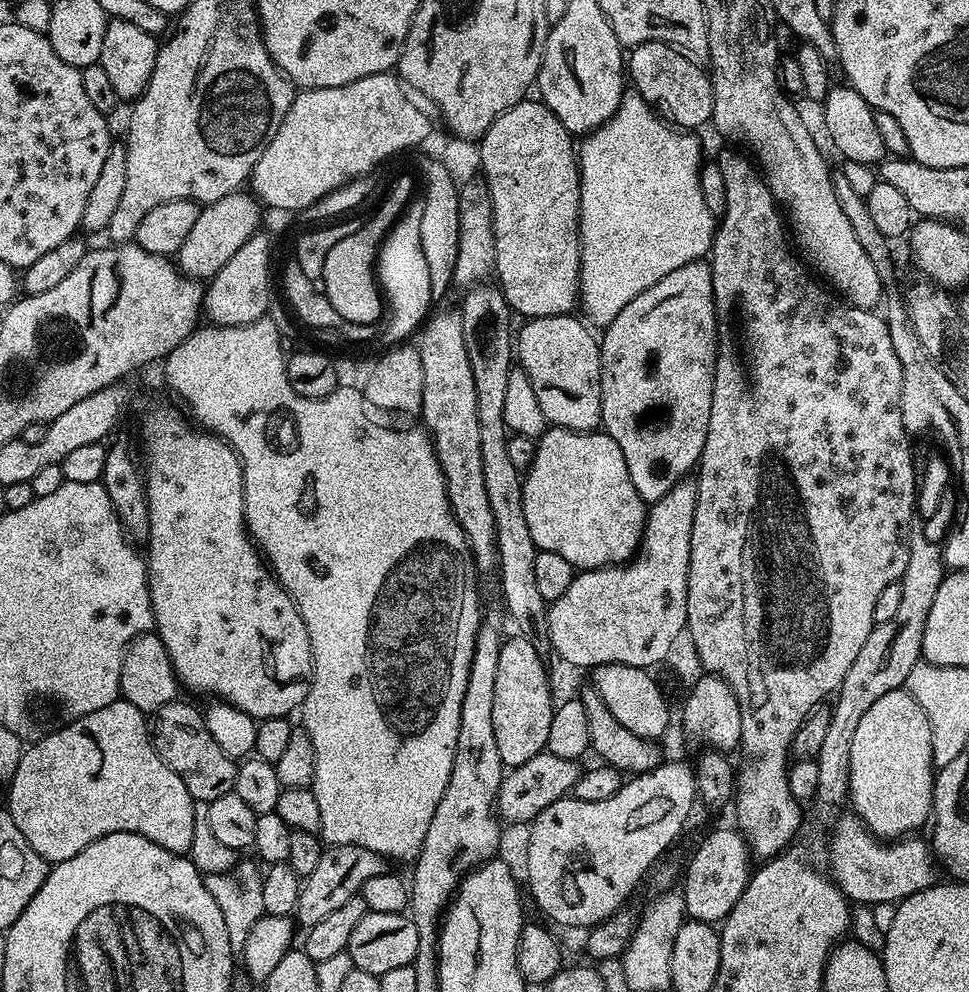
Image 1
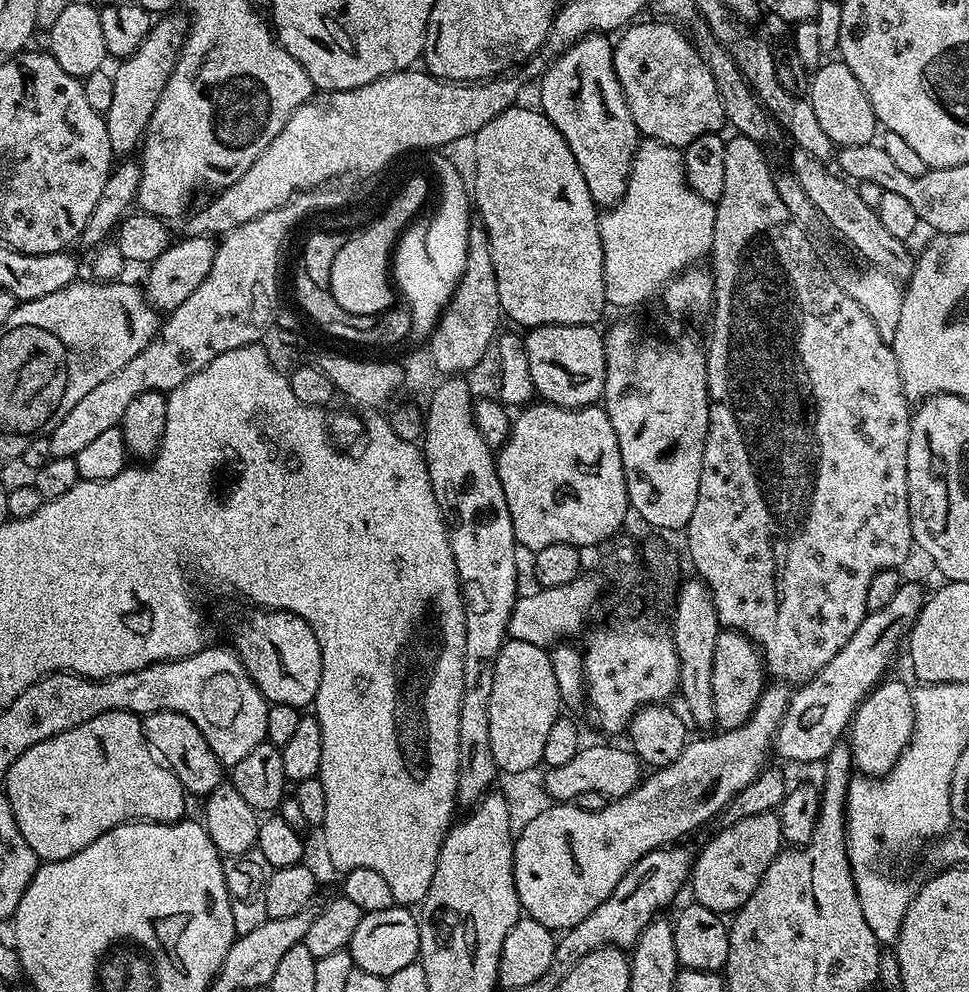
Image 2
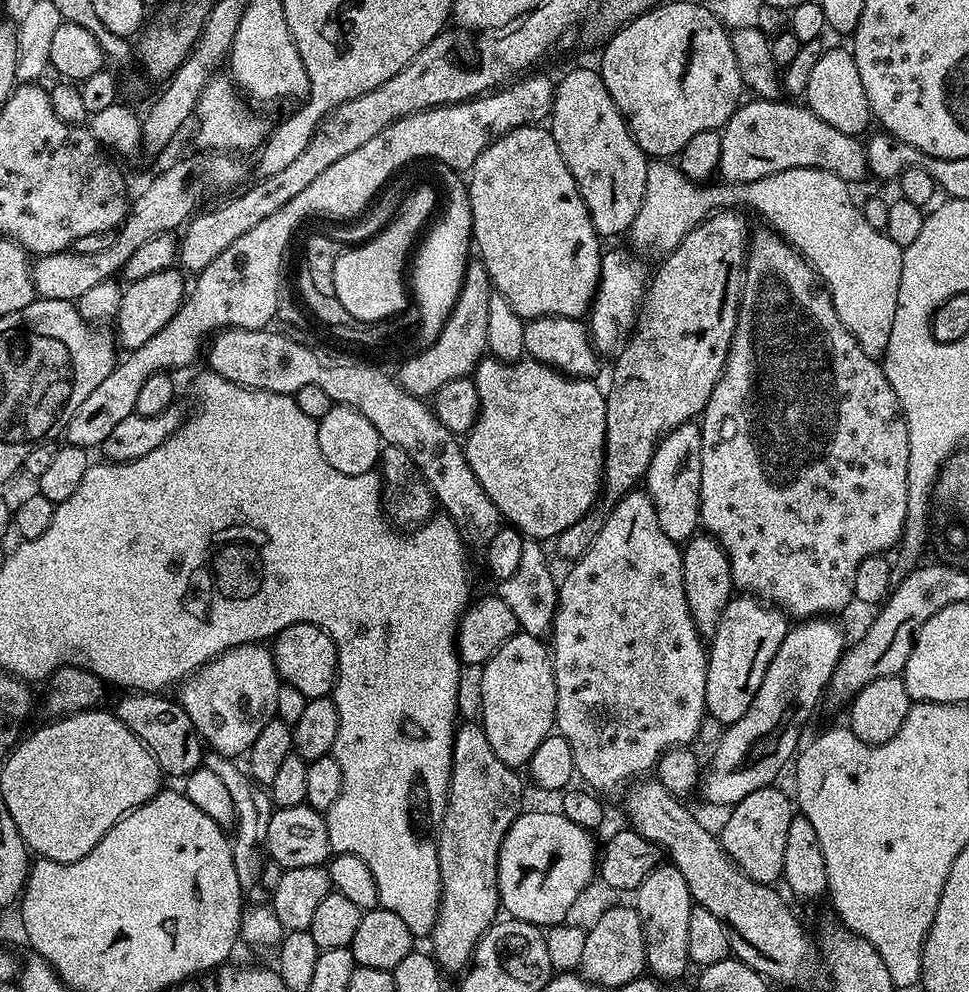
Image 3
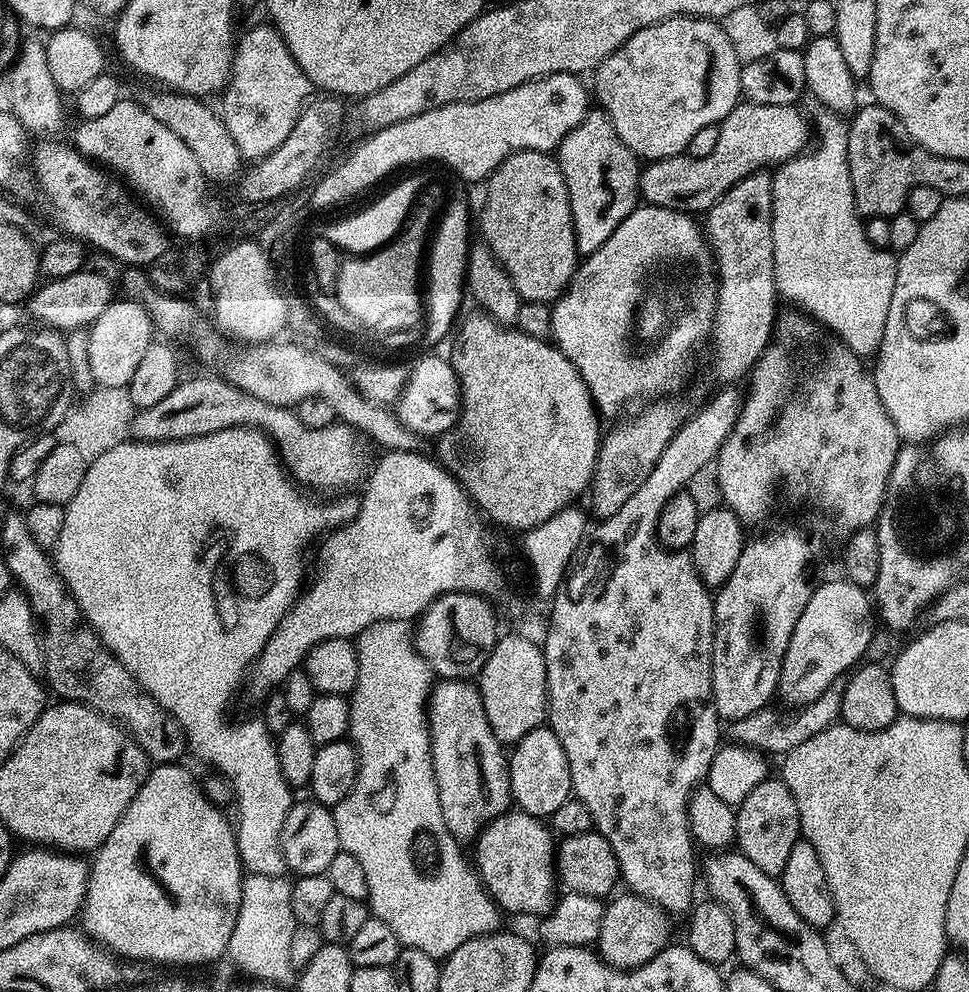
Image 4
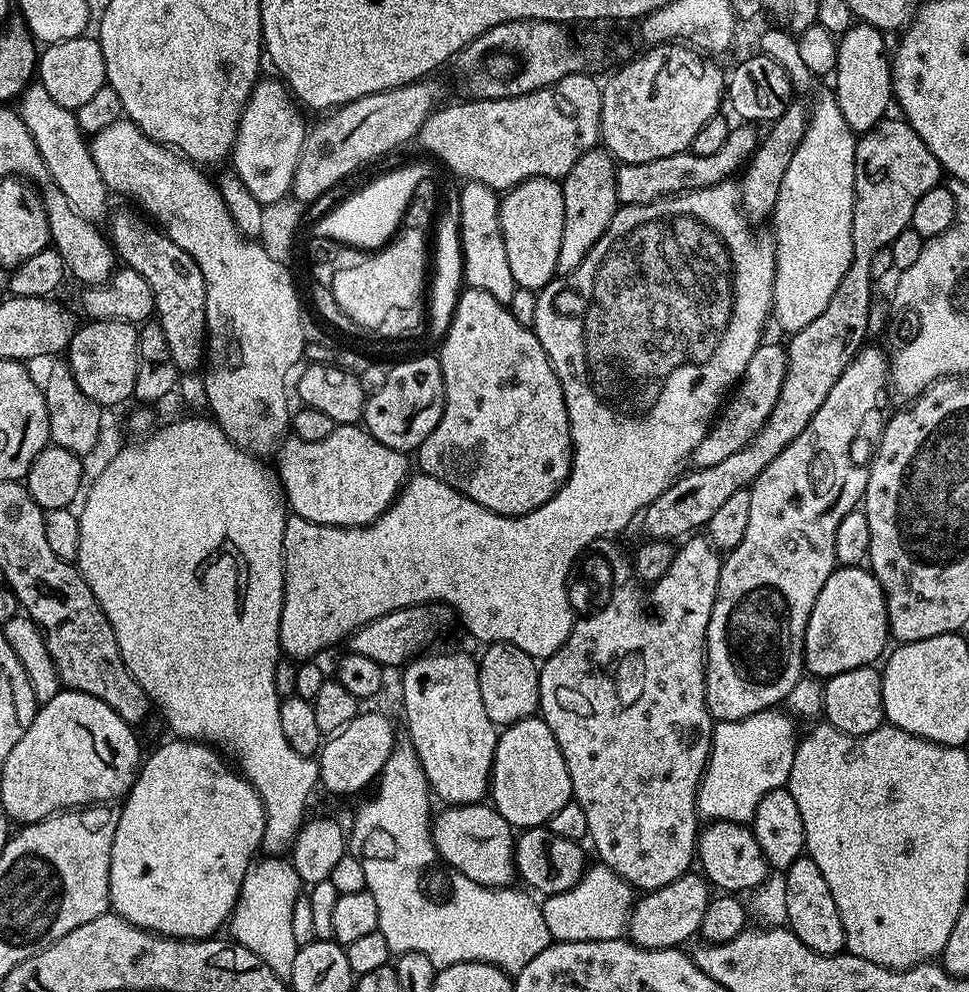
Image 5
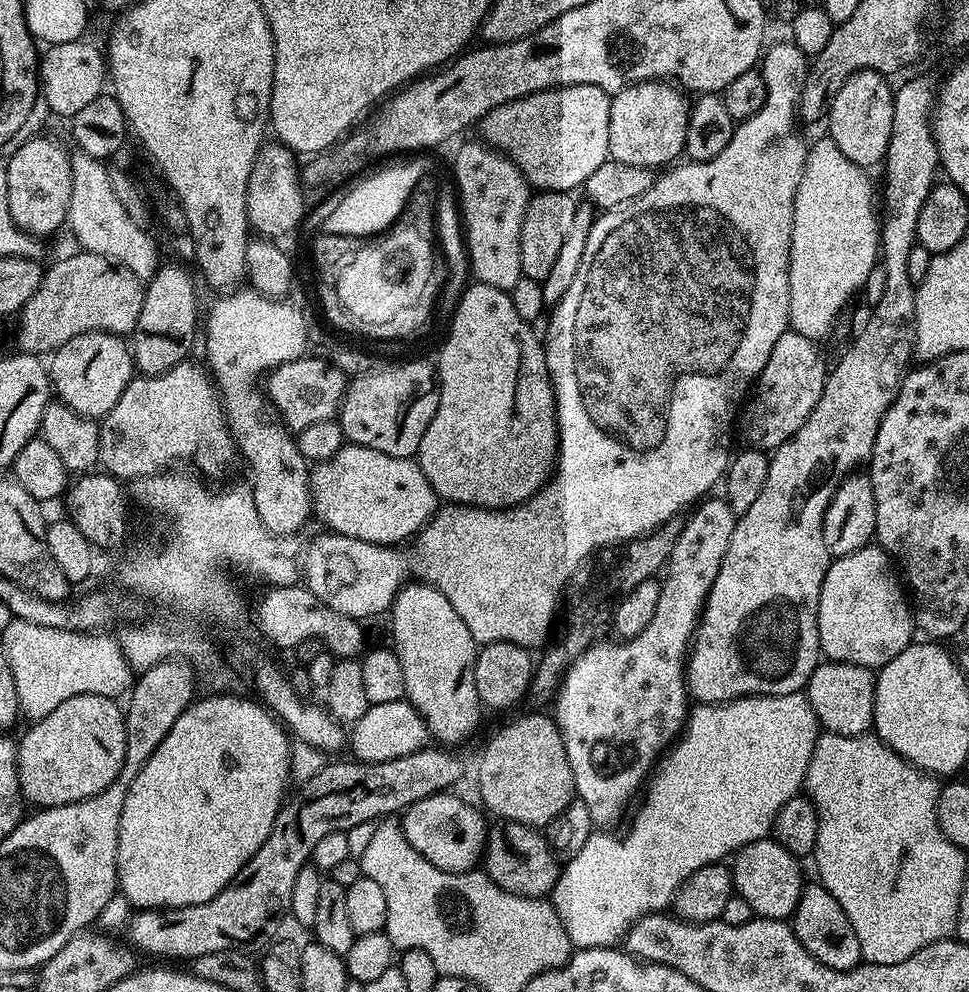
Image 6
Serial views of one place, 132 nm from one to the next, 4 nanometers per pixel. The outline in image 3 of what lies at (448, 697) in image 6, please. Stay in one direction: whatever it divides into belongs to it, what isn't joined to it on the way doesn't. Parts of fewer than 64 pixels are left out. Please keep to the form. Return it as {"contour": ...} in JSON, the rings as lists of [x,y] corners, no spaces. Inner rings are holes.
{"contour":[[[461,723],[452,737],[452,777],[448,783],[448,805],[444,819],[438,825],[438,866],[440,867],[440,908],[430,933],[431,951],[434,959],[445,973],[465,971],[471,961],[472,951],[484,937],[487,928],[492,927],[501,911],[500,891],[498,890],[498,854],[505,834],[522,811],[522,800],[526,789],[520,782],[521,773],[508,768],[486,742],[486,734],[479,723]]]}

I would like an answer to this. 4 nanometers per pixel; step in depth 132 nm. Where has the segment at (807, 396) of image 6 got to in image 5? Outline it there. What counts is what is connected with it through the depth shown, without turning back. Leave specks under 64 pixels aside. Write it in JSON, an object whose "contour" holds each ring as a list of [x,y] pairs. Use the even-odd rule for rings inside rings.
{"contour":[[[783,343],[761,344],[754,350],[754,358],[746,366],[744,375],[740,377],[730,399],[723,405],[718,419],[709,428],[708,433],[698,442],[698,446],[692,451],[690,460],[696,468],[714,466],[730,454],[742,450],[762,430],[762,426],[770,418],[774,410],[774,402],[778,402],[778,394],[782,390],[782,382],[786,378],[786,366],[788,354]]]}

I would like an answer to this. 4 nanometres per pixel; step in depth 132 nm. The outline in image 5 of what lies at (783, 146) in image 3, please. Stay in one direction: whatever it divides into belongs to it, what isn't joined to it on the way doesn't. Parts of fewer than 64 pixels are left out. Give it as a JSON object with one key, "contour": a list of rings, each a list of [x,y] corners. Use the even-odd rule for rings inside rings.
{"contour":[[[740,122],[729,127],[726,143],[715,154],[694,154],[692,151],[679,152],[670,158],[654,158],[654,162],[641,164],[620,164],[616,170],[616,185],[620,204],[649,204],[661,196],[679,196],[681,192],[693,192],[709,188],[723,180],[735,177],[748,162],[758,143],[758,132],[751,123]]]}

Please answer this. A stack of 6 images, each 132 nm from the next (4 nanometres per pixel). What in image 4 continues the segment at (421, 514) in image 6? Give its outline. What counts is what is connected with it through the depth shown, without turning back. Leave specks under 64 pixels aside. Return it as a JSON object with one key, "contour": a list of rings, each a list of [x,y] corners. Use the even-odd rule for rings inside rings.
{"contour":[[[216,374],[212,377],[196,376],[193,380],[181,379],[174,390],[170,390],[170,395],[162,398],[162,402],[139,409],[133,418],[130,436],[133,440],[149,444],[163,440],[189,440],[241,426],[257,428],[272,441],[287,475],[301,489],[313,488],[324,495],[321,497],[332,498],[347,493],[356,483],[359,485],[365,479],[364,440],[355,428],[337,422],[322,430],[310,430],[310,426],[302,426],[302,422],[298,422],[291,407],[264,402]]]}

